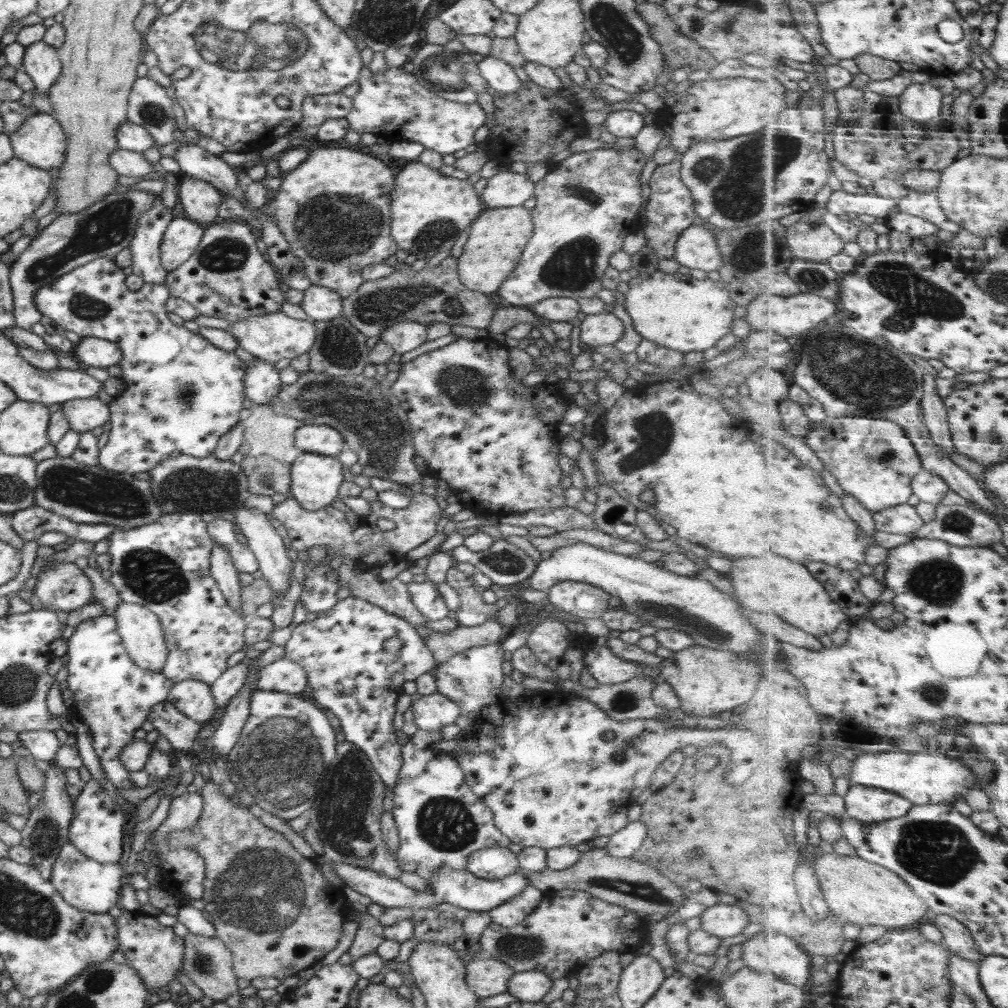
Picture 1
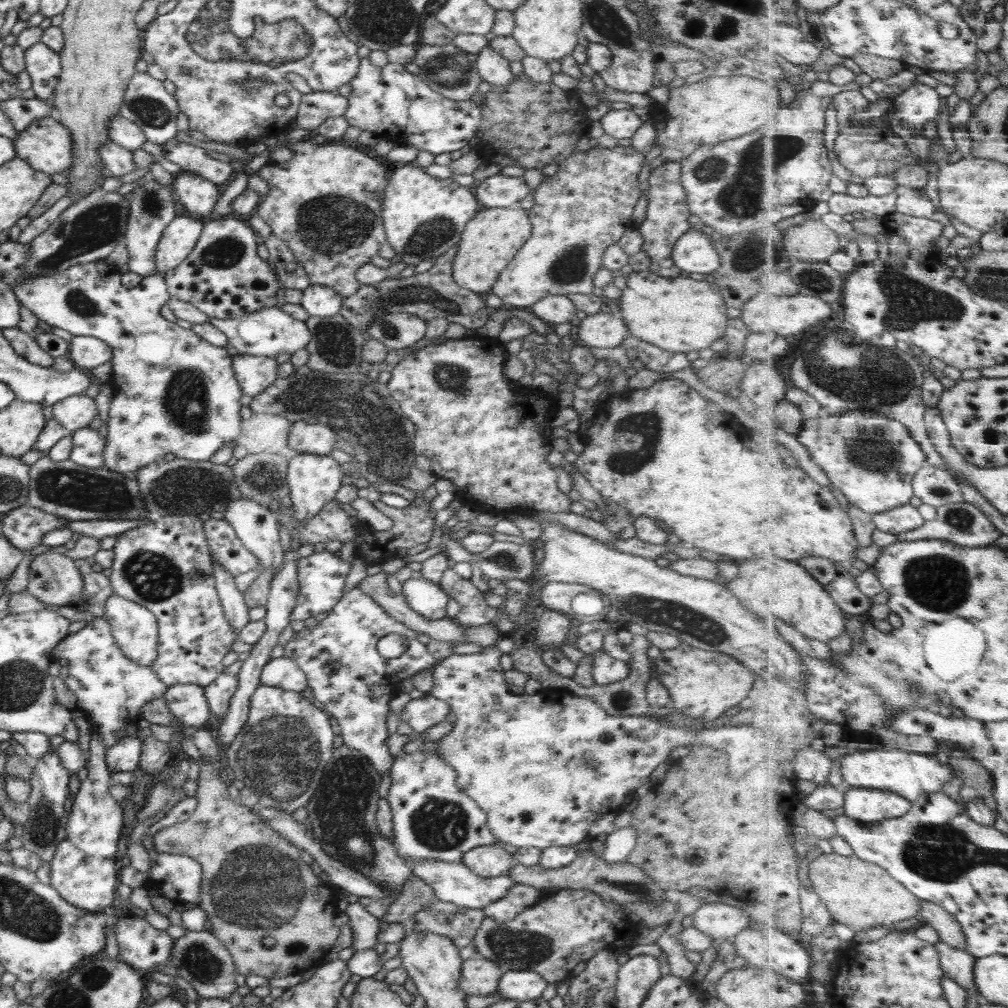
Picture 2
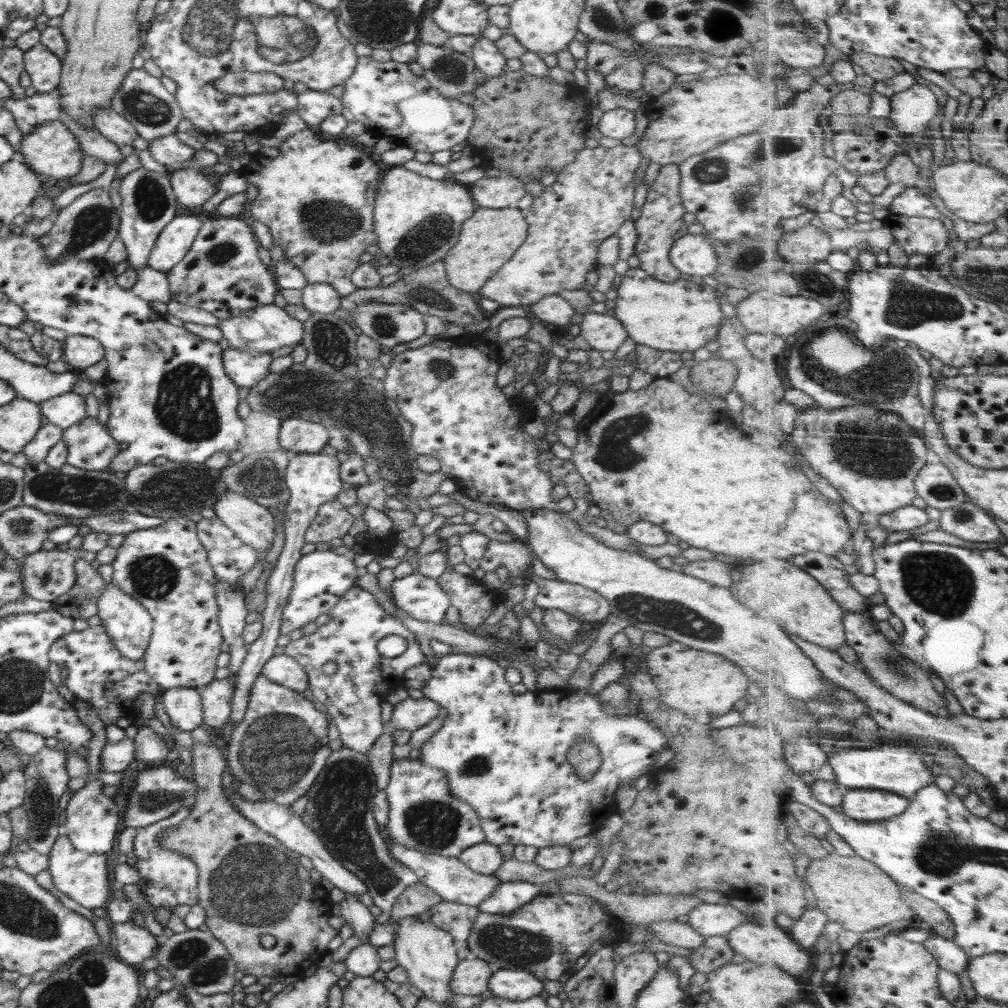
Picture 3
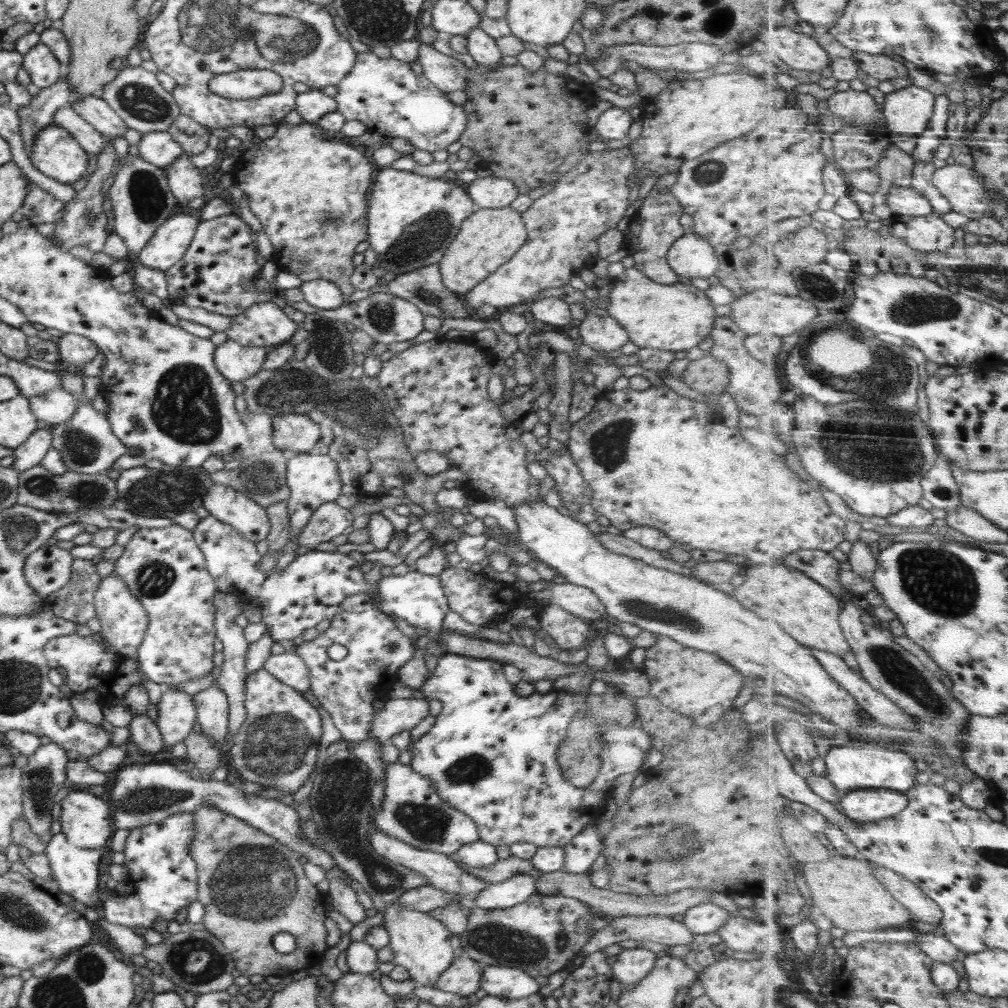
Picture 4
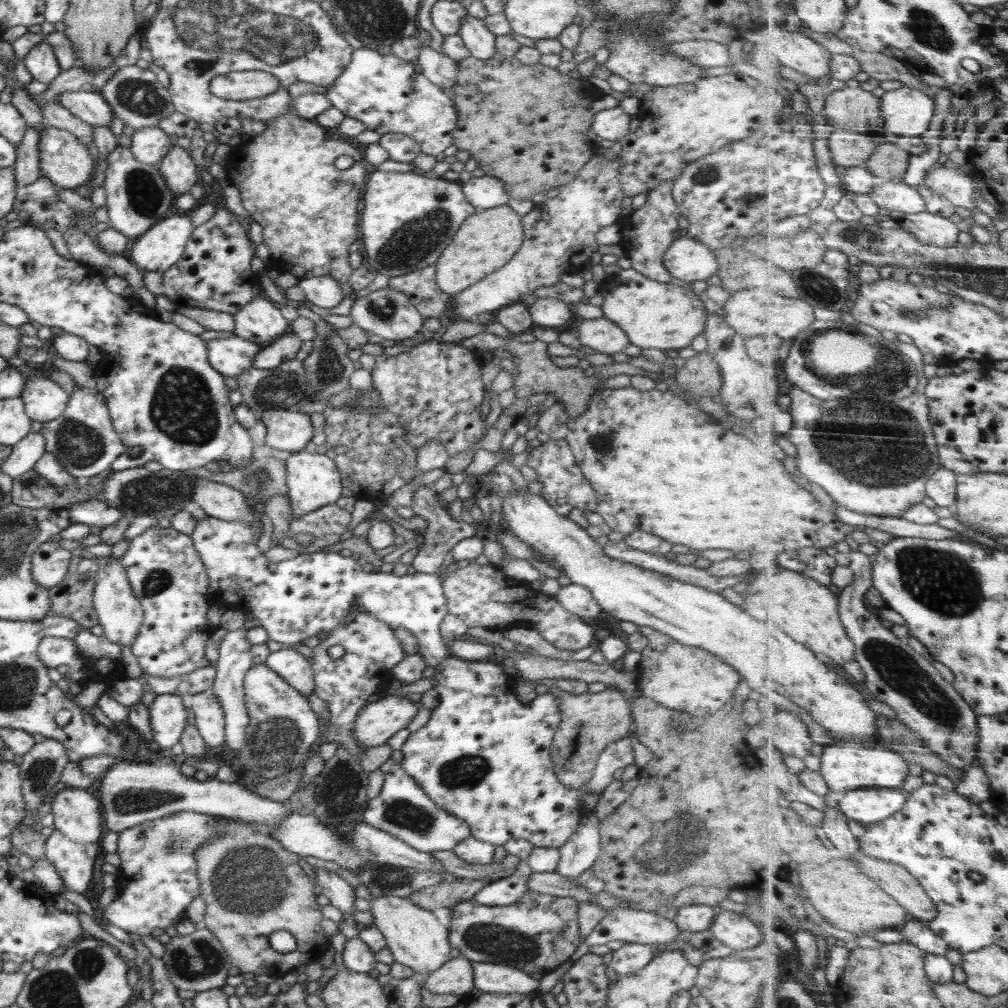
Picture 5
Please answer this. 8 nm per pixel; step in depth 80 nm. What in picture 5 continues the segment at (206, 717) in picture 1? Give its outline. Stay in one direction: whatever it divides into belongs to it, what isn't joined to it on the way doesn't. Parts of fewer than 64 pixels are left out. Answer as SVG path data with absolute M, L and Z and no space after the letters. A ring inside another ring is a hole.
M160 694L150 704L150 727L153 740L161 749L170 750L178 744L186 727L188 713L180 696Z

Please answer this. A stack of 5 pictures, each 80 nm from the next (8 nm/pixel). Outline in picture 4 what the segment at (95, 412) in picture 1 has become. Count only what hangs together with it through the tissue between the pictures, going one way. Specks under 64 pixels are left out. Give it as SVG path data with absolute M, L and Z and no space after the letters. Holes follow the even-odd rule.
M63 387L49 390L47 393L29 398L30 410L38 420L44 420L48 425L55 425L75 413L79 396L74 395Z

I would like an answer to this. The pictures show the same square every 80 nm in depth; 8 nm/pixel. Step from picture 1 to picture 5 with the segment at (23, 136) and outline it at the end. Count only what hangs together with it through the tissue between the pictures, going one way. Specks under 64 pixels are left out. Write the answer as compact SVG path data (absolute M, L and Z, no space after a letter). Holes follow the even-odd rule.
M46 125L40 131L39 151L41 174L48 178L54 187L75 191L76 188L91 180L94 160L88 153L87 146L81 143L71 132Z

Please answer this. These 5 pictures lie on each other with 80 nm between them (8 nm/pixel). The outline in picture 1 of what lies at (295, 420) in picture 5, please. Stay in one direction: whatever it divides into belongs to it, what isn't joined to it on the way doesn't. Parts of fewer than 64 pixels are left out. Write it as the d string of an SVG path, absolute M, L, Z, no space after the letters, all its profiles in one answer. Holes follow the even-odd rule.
M326 424L300 425L295 433L294 446L303 452L336 457L346 448L340 432Z

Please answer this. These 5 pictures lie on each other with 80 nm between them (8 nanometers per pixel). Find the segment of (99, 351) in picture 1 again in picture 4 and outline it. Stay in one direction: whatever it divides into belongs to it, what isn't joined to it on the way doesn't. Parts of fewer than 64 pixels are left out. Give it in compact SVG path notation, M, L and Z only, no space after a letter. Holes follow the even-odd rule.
M63 333L55 339L59 348L59 356L64 362L82 368L90 362L98 352L98 347L89 338L79 334Z

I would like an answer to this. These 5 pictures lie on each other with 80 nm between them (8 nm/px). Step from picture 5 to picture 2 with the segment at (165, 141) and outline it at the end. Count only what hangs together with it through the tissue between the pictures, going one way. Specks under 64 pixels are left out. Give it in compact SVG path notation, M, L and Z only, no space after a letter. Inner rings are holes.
M175 138L162 144L162 148L166 152L163 157L169 162L178 165L182 171L205 178L216 186L228 184L237 171L236 166L226 158L210 158L203 148Z

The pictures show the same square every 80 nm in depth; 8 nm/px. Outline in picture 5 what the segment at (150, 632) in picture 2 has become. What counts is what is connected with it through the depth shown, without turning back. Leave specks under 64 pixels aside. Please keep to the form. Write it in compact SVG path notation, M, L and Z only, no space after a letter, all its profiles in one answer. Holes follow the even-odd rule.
M111 557L108 564L99 567L93 590L93 607L98 615L98 624L103 628L103 636L120 647L132 646L132 642L138 636L144 611L133 593L126 569L123 568L120 559Z

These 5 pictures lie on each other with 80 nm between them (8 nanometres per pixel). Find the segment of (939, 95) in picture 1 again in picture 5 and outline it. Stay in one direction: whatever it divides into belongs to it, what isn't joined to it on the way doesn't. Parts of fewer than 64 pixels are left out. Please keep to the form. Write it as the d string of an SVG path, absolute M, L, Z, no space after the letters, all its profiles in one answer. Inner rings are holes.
M908 85L883 96L886 134L891 137L910 136L918 141L930 130L936 112L934 99Z

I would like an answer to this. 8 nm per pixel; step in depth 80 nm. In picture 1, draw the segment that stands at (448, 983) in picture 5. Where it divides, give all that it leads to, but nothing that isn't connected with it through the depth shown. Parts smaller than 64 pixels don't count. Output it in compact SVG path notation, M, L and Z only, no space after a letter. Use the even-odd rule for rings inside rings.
M476 957L465 964L465 969L466 984L479 998L488 998L508 991L508 979L515 973L503 962L487 957Z

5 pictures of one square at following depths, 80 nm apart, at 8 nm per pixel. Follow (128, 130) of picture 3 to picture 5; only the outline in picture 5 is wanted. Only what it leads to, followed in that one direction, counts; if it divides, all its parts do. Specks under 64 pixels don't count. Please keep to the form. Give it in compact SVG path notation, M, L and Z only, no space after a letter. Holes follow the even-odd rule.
M70 91L59 96L60 106L92 126L108 127L112 122L111 106L104 100L99 91Z

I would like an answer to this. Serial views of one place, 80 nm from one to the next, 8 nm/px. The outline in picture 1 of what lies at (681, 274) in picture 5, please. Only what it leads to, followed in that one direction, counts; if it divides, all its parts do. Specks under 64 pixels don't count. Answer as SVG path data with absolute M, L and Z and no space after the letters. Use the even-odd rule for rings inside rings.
M690 226L683 231L675 246L675 259L680 265L696 270L718 270L722 266L716 233L709 226Z

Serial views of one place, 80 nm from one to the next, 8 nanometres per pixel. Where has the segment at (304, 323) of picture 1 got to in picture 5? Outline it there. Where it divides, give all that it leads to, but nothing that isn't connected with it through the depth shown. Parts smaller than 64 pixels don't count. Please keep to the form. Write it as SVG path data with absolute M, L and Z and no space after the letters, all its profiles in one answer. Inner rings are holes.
M256 298L256 300L248 302L233 317L235 320L234 336L245 338L248 342L253 342L261 346L271 343L276 338L288 332L289 321L281 314L279 306L268 298Z

